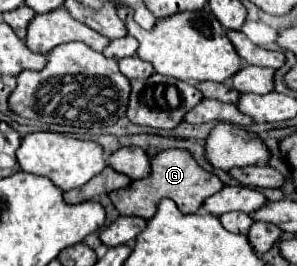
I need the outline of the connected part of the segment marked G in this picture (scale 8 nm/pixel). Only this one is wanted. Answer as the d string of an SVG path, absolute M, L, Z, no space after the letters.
M186 149L160 151L150 161L150 165L152 165L150 177L132 181L126 189L118 189L118 191L110 193L110 199L116 205L116 209L120 211L120 215L136 215L136 217L152 219L158 211L160 199L164 199L164 197L170 197L182 213L196 213L206 197L218 193L224 187L224 183L214 173L202 169L198 165L198 161L192 157L192 153Z

